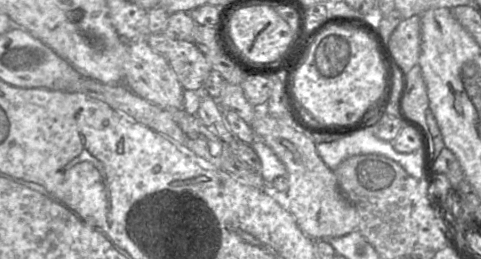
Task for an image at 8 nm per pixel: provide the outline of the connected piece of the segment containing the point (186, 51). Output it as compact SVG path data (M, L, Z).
M171 40L164 57L184 90L199 90L211 71L209 61L191 40Z

